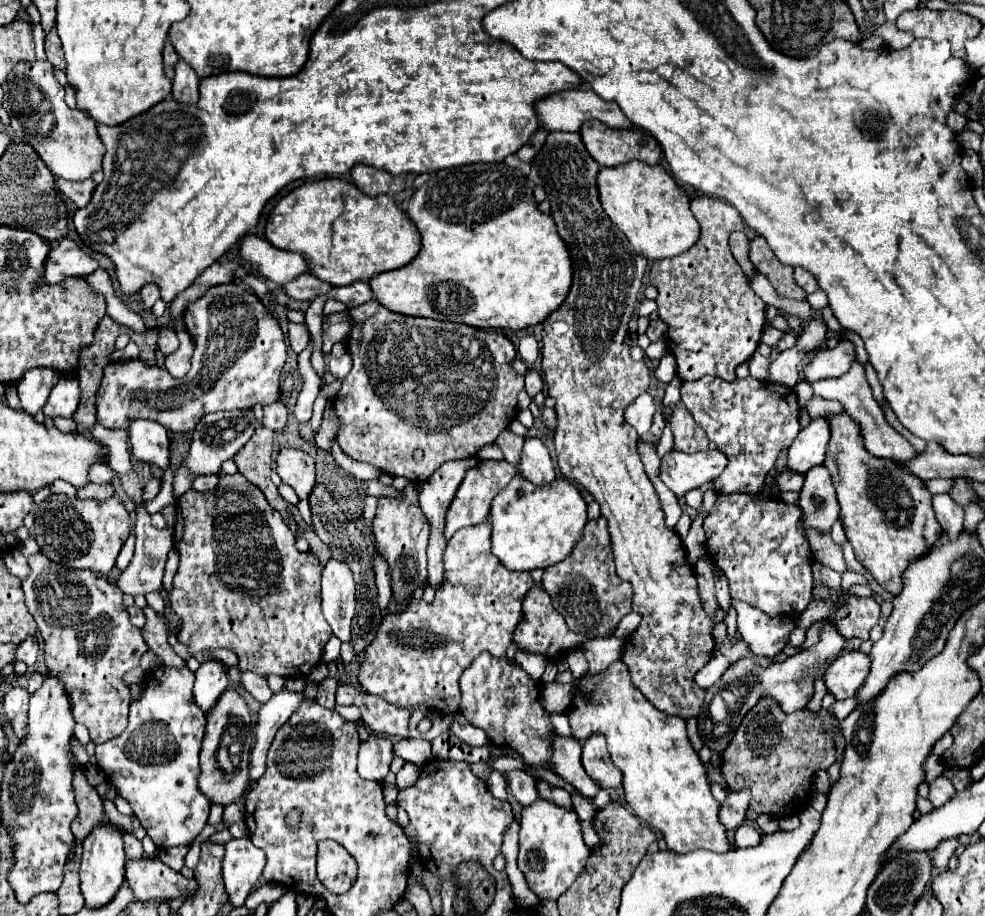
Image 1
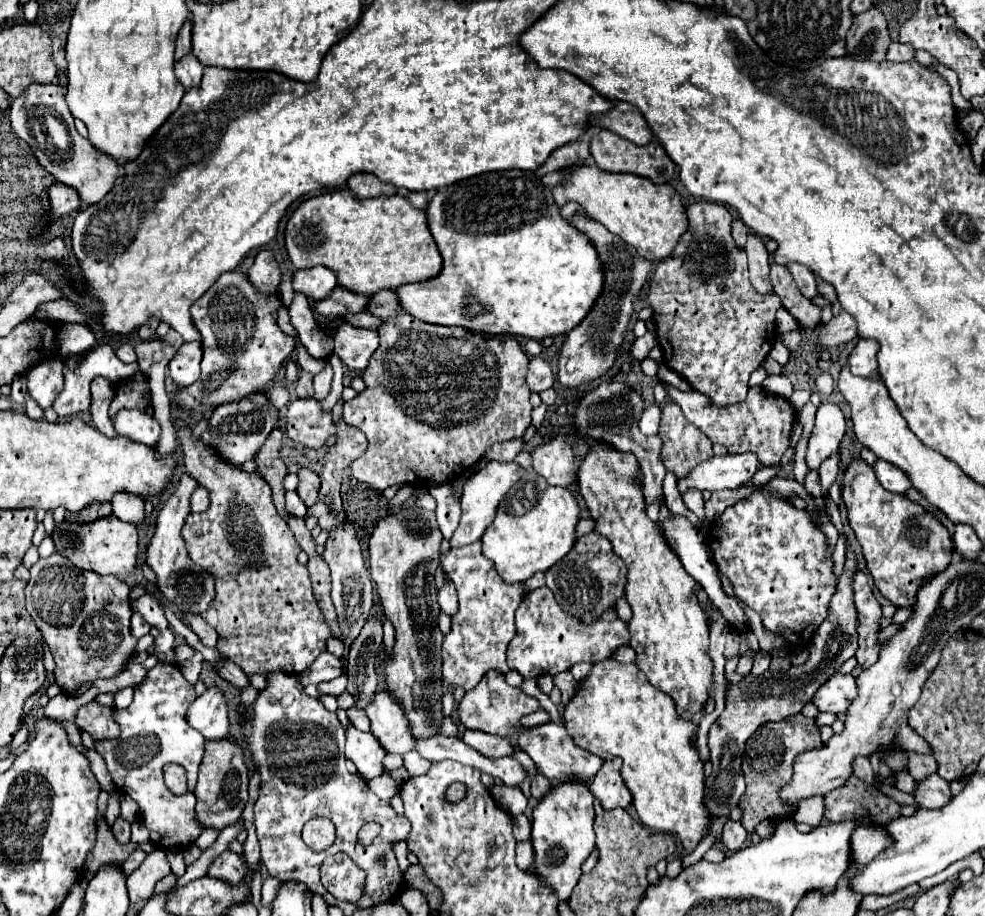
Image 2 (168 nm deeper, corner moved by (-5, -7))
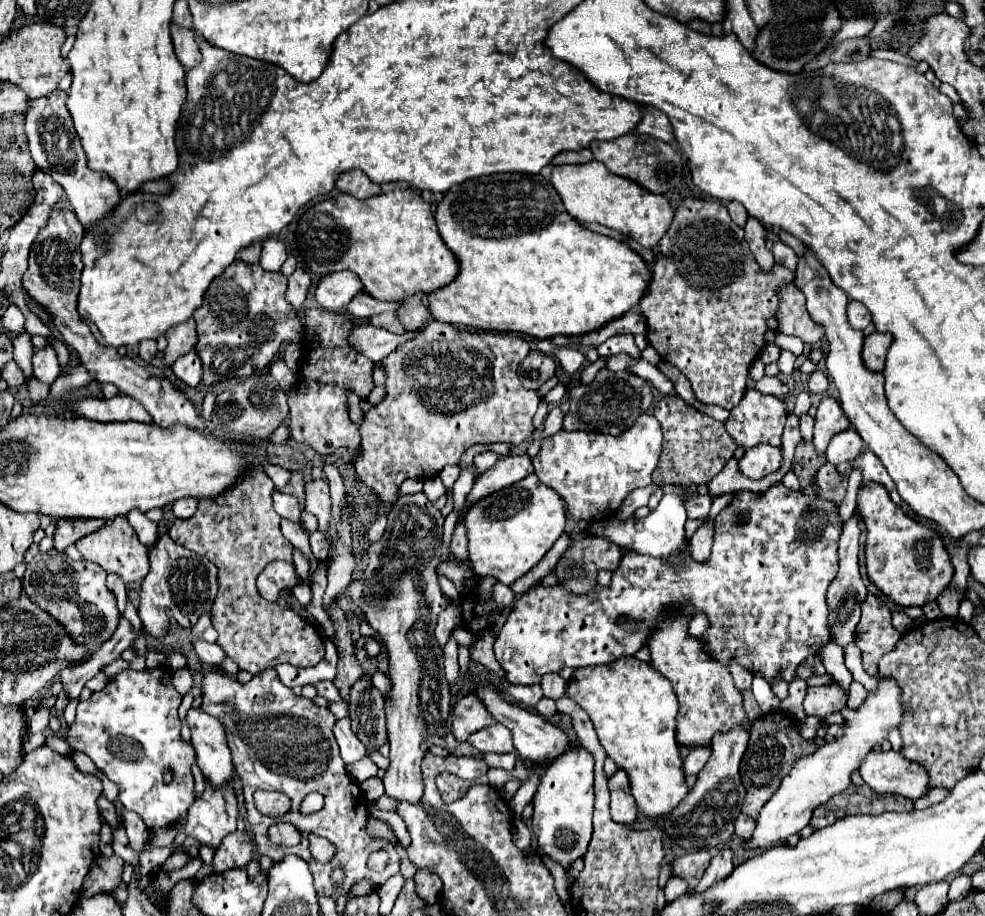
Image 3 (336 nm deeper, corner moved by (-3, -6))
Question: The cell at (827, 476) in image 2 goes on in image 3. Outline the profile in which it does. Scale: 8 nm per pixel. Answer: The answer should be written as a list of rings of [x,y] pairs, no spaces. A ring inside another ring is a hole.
[[[853,428],[839,432],[831,438],[831,444],[827,446],[827,462],[837,466],[839,462],[849,462],[855,460],[863,450],[863,440],[861,436],[857,436],[857,432]]]

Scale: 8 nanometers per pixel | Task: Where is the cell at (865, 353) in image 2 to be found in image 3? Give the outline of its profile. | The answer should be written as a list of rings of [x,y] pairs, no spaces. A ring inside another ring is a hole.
[[[873,332],[867,336],[865,346],[863,346],[863,362],[869,370],[881,372],[885,368],[885,356],[891,346],[891,340],[893,340],[893,336],[887,332],[885,334]]]

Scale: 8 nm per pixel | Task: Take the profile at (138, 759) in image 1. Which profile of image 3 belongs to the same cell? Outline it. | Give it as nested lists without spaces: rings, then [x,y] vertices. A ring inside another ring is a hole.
[[[131,668],[113,676],[103,690],[93,692],[89,700],[79,702],[75,722],[67,728],[67,744],[71,750],[85,752],[93,764],[119,788],[119,802],[137,812],[151,832],[167,828],[181,818],[185,818],[189,806],[193,804],[193,774],[191,764],[195,762],[195,750],[181,738],[181,720],[177,716],[177,708],[181,704],[179,692],[171,684],[171,670],[153,668],[135,672]],[[165,770],[173,772],[173,780],[165,782]]]

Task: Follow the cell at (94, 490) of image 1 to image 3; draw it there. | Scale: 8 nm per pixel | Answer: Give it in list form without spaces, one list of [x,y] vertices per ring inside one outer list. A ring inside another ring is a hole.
[[[79,518],[79,520],[59,520],[57,522],[57,530],[53,536],[55,548],[59,552],[63,552],[67,546],[75,544],[77,540],[81,540],[83,536],[99,530],[105,524],[105,520],[97,520],[97,518]]]

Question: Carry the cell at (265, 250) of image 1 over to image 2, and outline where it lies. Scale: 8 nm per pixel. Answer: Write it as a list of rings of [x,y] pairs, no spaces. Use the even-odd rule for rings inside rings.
[[[317,265],[317,267],[293,271],[291,285],[297,293],[303,293],[305,297],[319,301],[331,293],[331,289],[337,285],[337,279],[335,279],[333,271]]]

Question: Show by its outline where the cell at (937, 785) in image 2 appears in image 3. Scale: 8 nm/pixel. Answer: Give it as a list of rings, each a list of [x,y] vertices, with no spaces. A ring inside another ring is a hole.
[[[895,750],[867,754],[861,760],[859,774],[879,794],[901,794],[917,800],[929,790],[927,772]]]

